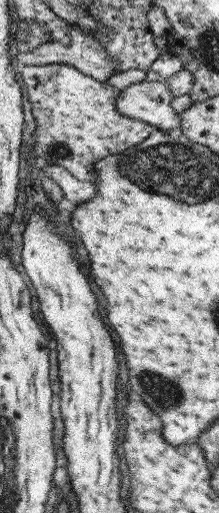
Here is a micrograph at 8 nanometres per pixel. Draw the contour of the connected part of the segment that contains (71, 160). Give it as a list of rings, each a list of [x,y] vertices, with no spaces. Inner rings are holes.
[[[45,64],[43,66],[19,67],[19,82],[24,89],[25,111],[32,115],[35,123],[33,156],[42,158],[51,166],[64,168],[79,181],[97,182],[94,162],[113,154],[123,153],[127,148],[136,146],[149,137],[155,129],[150,124],[121,116],[114,107],[119,89],[109,87],[72,66],[66,64]]]

